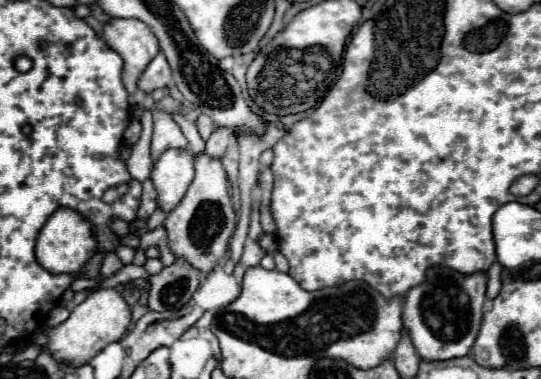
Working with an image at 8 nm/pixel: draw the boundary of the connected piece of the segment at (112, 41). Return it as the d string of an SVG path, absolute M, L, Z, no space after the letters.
M110 19L104 25L104 41L124 59L124 87L136 91L140 73L160 51L152 29L138 19Z

